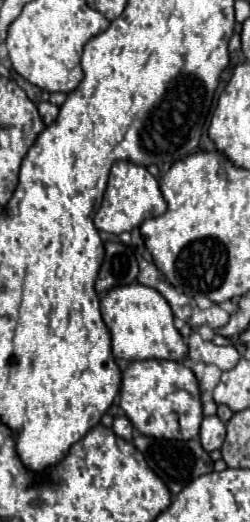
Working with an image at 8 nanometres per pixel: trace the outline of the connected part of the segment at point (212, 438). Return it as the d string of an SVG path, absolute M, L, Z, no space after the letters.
M204 417L202 429L200 429L200 443L204 451L214 451L220 449L226 437L226 427L218 417Z

